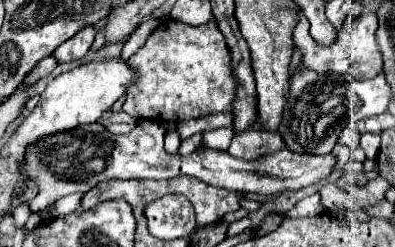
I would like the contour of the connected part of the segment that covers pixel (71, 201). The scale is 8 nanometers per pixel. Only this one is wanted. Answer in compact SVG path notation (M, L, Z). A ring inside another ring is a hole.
M71 194L71 196L65 196L65 198L61 198L61 200L57 200L51 208L47 208L47 210L41 210L41 214L39 216L43 216L43 218L47 218L47 216L65 216L65 214L71 214L71 212L75 212L75 210L79 210L81 206L81 194Z

